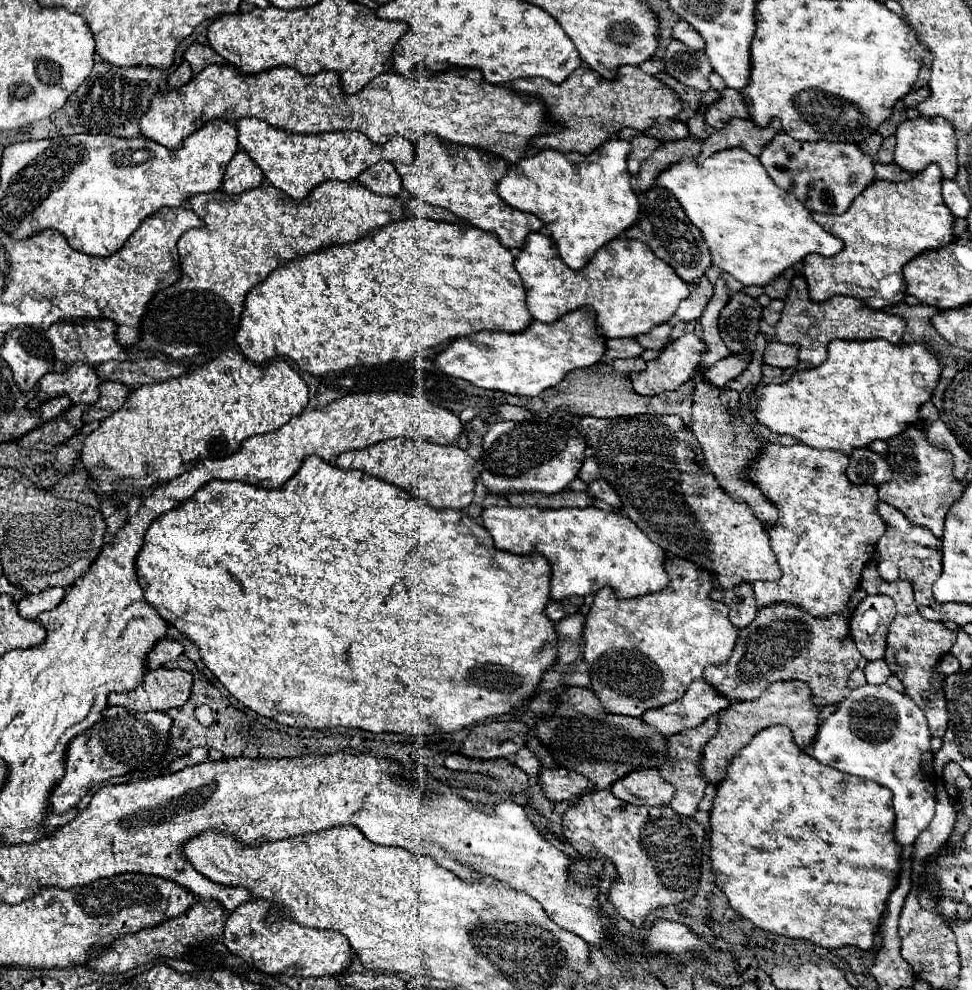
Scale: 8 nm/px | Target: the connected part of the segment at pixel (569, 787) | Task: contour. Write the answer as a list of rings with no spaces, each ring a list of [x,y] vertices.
[[[541,769],[537,783],[549,801],[573,801],[583,791],[593,789],[593,785],[583,775],[571,769]]]

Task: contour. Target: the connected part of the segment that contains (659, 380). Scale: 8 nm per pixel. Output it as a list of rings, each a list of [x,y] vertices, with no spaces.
[[[685,333],[669,343],[655,361],[649,361],[645,371],[631,375],[633,389],[639,395],[657,395],[681,387],[691,379],[705,349],[707,345],[697,335]]]

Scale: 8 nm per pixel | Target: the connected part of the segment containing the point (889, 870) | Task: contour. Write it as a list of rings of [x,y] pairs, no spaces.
[[[773,725],[769,729],[759,731],[753,741],[743,747],[731,761],[727,769],[727,777],[717,785],[717,795],[713,797],[713,809],[711,809],[711,869],[717,881],[717,887],[727,895],[731,907],[735,913],[741,917],[749,919],[757,927],[793,937],[793,939],[807,939],[819,947],[827,949],[837,949],[845,945],[853,945],[859,949],[871,949],[873,947],[873,935],[881,923],[881,915],[887,905],[887,897],[895,885],[895,879],[899,875],[899,855],[901,847],[893,839],[893,825],[895,825],[895,815],[893,815],[893,795],[887,791],[887,787],[881,787],[869,779],[861,777],[851,777],[845,773],[839,773],[805,751],[801,751],[791,735],[789,727],[783,725]]]

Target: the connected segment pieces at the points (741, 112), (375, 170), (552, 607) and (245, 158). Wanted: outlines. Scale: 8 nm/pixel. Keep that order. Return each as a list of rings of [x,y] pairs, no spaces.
[[[725,87],[721,91],[719,99],[705,109],[705,121],[713,129],[723,129],[723,125],[729,119],[733,119],[735,115],[749,119],[749,111],[747,111],[747,105],[745,105],[741,93],[735,89],[729,89],[729,87]]]
[[[379,161],[377,165],[369,167],[367,171],[363,171],[357,181],[371,189],[377,195],[385,195],[385,197],[397,197],[403,187],[401,187],[401,177],[395,171],[395,167],[389,161]]]
[[[551,601],[551,603],[545,607],[545,615],[547,615],[547,619],[549,619],[549,621],[557,623],[557,621],[561,621],[563,617],[567,617],[567,615],[569,615],[569,611],[565,611],[565,607],[563,607],[561,603]]]
[[[243,149],[237,151],[237,155],[227,165],[225,179],[223,179],[223,191],[227,191],[229,195],[237,195],[247,189],[255,189],[261,183],[263,183],[261,169],[253,163],[253,159],[249,159],[249,155]]]

